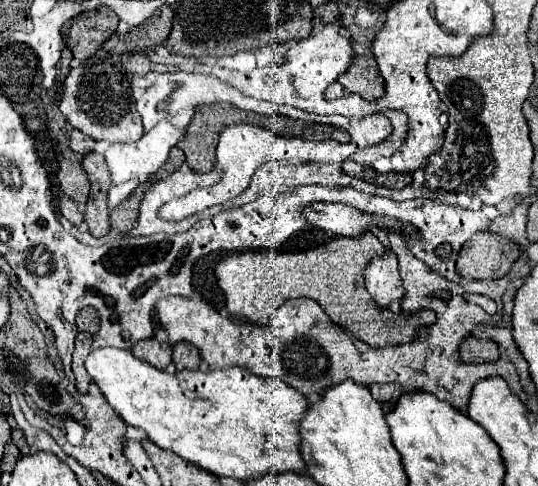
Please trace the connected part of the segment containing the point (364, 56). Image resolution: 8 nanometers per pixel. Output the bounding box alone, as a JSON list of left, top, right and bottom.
[339,34,385,102]

